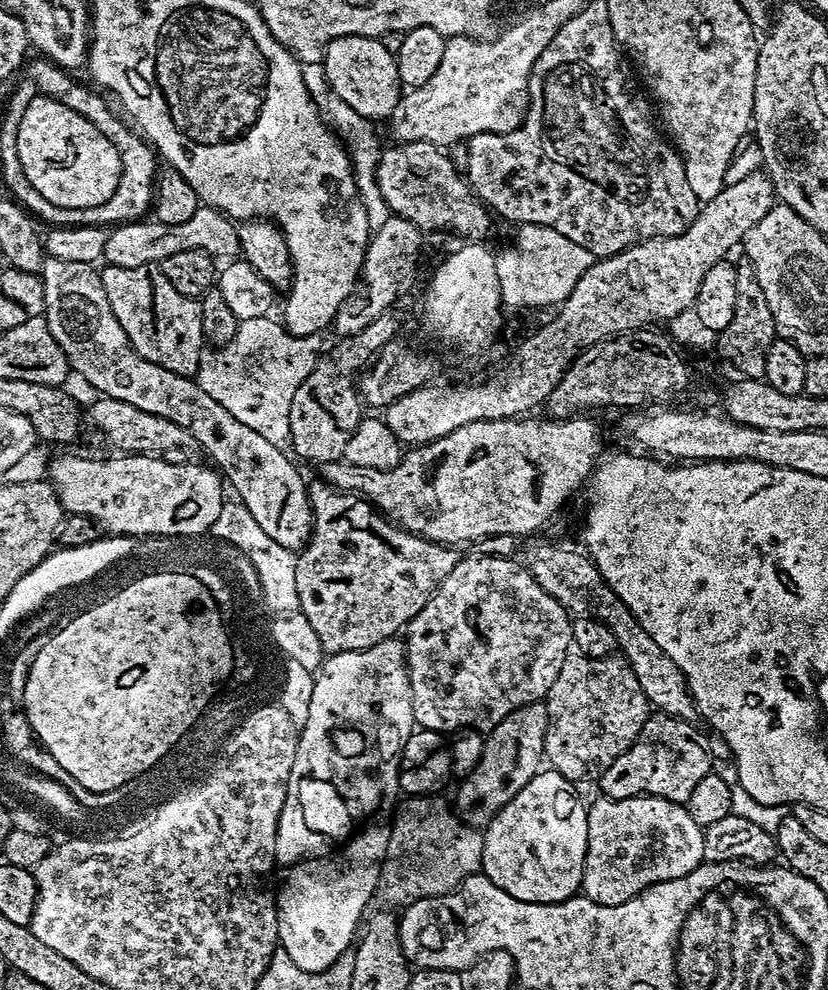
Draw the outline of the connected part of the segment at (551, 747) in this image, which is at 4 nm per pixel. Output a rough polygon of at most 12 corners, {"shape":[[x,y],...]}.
{"shape":[[569,650],[546,697],[547,763],[598,778],[650,705],[627,660]]}

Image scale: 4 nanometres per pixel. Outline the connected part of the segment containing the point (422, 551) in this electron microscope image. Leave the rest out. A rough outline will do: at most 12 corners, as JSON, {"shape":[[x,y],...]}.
{"shape":[[308,484],[295,585],[325,653],[391,640],[461,549]]}

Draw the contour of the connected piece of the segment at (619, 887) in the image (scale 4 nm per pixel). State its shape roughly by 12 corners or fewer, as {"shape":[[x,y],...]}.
{"shape":[[661,796],[587,805],[580,892],[618,906],[690,874],[704,829]]}

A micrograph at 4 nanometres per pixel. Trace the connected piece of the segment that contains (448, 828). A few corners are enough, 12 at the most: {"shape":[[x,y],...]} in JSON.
{"shape":[[440,798],[390,828],[379,895],[411,902],[479,873],[484,837]]}

